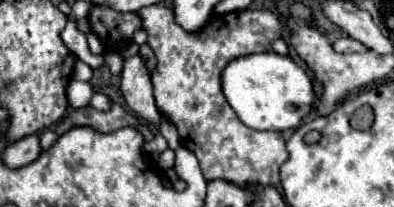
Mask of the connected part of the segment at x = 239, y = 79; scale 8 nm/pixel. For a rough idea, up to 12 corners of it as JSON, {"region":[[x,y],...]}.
{"region":[[276,52],[232,60],[222,88],[254,130],[294,130],[310,76]]}

